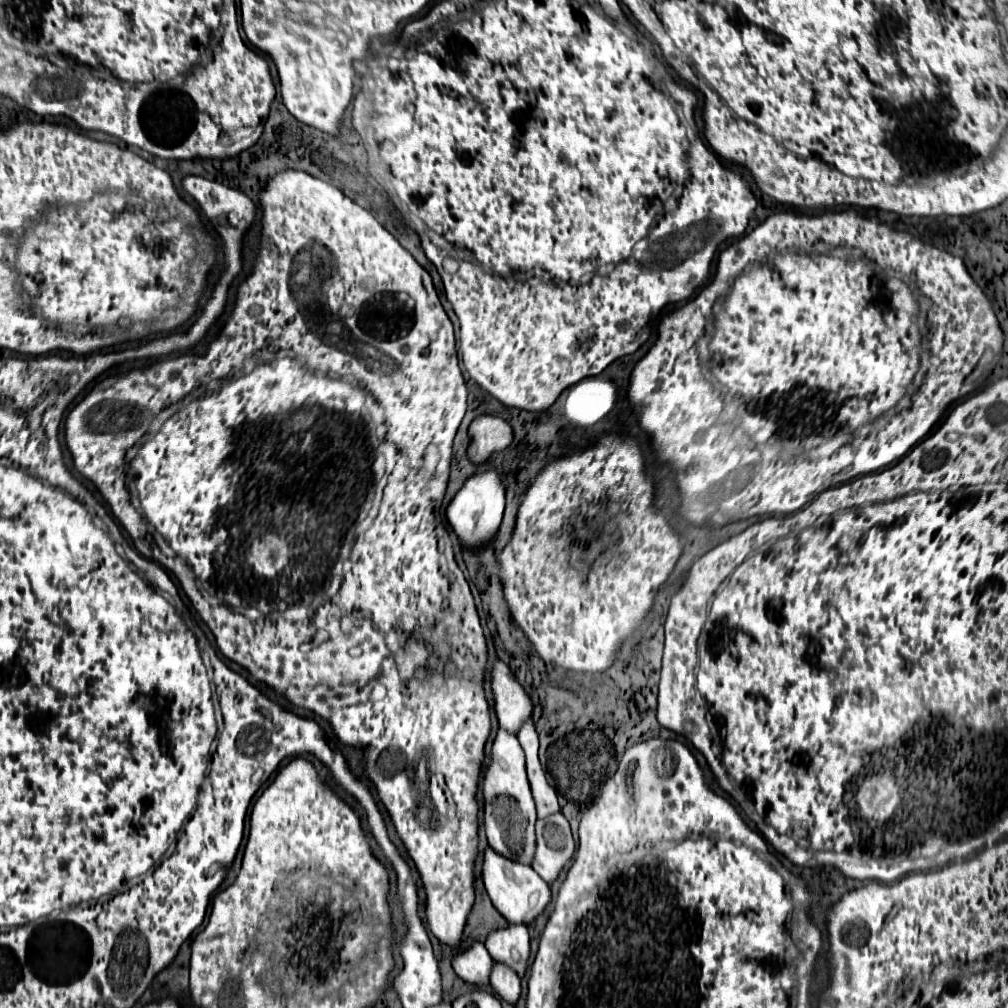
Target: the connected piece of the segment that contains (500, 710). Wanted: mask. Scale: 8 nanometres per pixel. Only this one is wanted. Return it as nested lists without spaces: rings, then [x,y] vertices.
[[[501,660],[495,664],[491,690],[495,696],[495,712],[499,718],[499,726],[517,734],[519,724],[533,716],[533,704],[519,680],[515,680],[515,674]]]

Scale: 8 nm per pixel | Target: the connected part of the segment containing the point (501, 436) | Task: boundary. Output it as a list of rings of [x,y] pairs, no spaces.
[[[485,414],[485,416],[479,416],[479,418],[475,418],[471,422],[471,426],[469,426],[469,440],[471,440],[471,444],[467,448],[469,460],[473,464],[485,464],[493,454],[503,452],[505,448],[511,446],[511,442],[513,442],[513,430],[511,430],[511,426],[505,420]]]

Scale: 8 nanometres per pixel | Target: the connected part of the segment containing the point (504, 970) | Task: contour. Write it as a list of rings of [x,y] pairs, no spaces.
[[[495,964],[493,974],[491,974],[491,986],[499,994],[499,998],[503,998],[505,1002],[509,1002],[513,1006],[521,998],[521,980],[505,964]]]

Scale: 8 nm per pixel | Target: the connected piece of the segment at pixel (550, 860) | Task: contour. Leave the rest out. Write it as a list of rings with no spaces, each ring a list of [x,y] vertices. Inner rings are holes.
[[[563,814],[537,820],[537,852],[533,858],[533,870],[547,882],[553,884],[559,878],[563,866],[573,858],[575,842],[571,836],[569,822]],[[551,824],[551,846],[547,840],[547,830]]]

